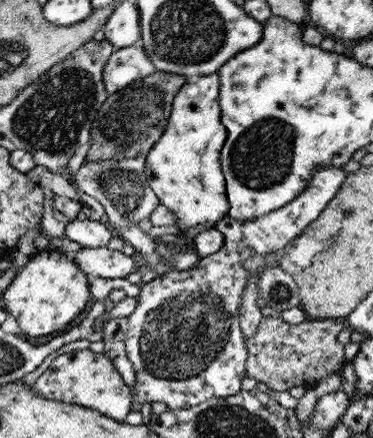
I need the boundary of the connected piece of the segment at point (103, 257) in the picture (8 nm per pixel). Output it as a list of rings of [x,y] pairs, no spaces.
[[[105,247],[80,248],[77,253],[70,255],[75,264],[87,274],[90,280],[95,277],[105,279],[126,278],[133,272],[138,273],[140,265],[136,255],[127,256],[125,253]]]

